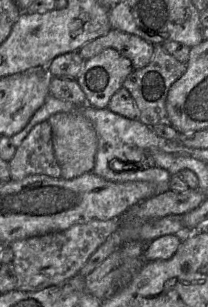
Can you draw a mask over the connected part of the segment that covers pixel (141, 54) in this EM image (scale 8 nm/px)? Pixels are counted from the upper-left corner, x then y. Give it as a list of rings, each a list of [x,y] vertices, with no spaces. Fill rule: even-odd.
[[[113,29],[95,40],[85,44],[78,51],[84,60],[88,60],[105,49],[114,49],[131,61],[134,70],[147,66],[154,54],[154,44],[139,36]]]

